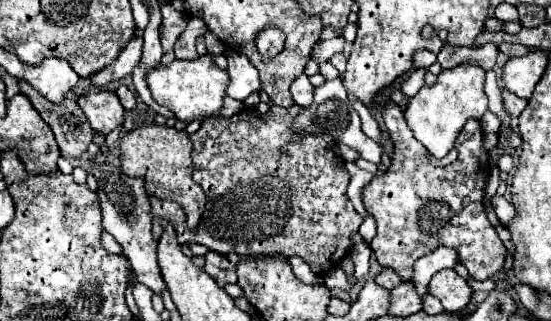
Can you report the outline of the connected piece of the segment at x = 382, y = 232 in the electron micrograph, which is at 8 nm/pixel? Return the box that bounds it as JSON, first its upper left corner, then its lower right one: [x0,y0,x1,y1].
[363,102,505,282]

